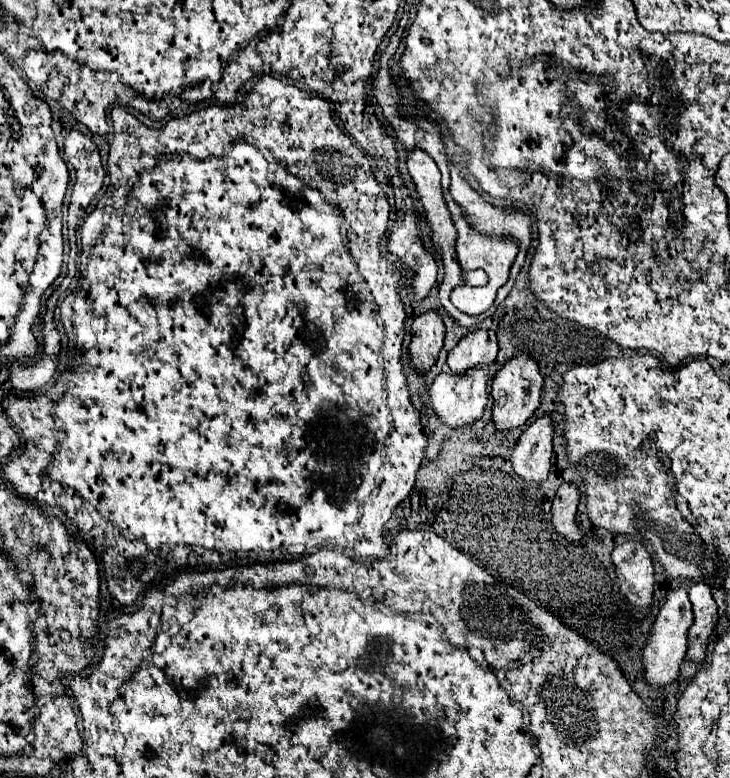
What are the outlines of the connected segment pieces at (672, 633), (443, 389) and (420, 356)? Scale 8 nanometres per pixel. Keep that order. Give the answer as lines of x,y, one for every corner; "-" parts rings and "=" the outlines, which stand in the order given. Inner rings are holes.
683,586
671,590
667,594
667,600
663,608
657,614
657,620
653,624
653,632
649,638
649,644
643,648
643,664
645,664
645,682
651,686
667,686
677,678
679,666
685,660
687,654
687,630
693,624
693,610
687,596
687,590
=
469,368
465,374
453,374
453,372
441,372
433,384
429,386
431,394
431,404
433,410
441,416
441,420
451,426
451,428
461,428
471,424
473,420
481,418
483,408
487,406
489,400
489,390
487,390
487,374
483,368
=
435,310
419,314
411,324
411,364
417,372
427,372
435,360
439,350
443,348
445,324

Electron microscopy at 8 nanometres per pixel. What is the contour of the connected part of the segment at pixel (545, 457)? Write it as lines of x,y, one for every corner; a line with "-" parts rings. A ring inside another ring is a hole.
543,414
537,416
535,422
523,430
511,454
511,464
513,470
523,480
539,484
549,474
551,454
553,454
553,416

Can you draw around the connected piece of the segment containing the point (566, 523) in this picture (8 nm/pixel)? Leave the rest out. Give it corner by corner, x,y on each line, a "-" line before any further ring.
563,482
553,498
553,524
559,534
569,540
581,540
583,532
575,526
575,514
579,506
579,486
575,482

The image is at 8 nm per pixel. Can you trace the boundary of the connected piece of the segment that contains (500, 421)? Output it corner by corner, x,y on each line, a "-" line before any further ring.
519,354
515,360
507,360
501,370
497,372
497,380
493,380
491,396
495,400
493,406
493,422
501,430
511,430
517,426
523,426
527,418
533,416
533,412
539,408
543,390
543,376
539,372
539,366
535,360
531,360
529,354

